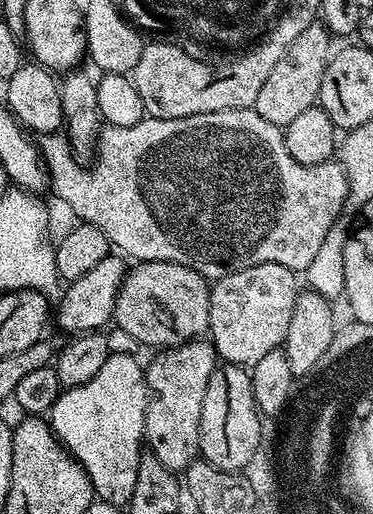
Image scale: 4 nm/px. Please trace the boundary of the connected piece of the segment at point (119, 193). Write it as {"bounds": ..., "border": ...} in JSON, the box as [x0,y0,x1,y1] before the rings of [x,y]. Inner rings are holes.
{"bounds":[38,107,348,282],"border":[[[255,107],[218,110],[210,114],[194,114],[190,118],[170,118],[169,120],[159,120],[153,116],[148,116],[134,122],[134,126],[110,124],[101,127],[98,133],[100,161],[97,162],[96,169],[83,168],[80,165],[83,163],[73,151],[67,135],[41,135],[38,147],[40,155],[44,158],[44,166],[48,170],[50,192],[53,192],[77,216],[75,218],[77,221],[102,230],[102,234],[106,234],[109,245],[117,253],[123,254],[132,262],[161,260],[162,262],[181,264],[198,274],[202,274],[212,282],[222,279],[227,272],[237,272],[239,268],[249,268],[259,264],[277,264],[291,268],[297,274],[303,273],[304,268],[310,266],[311,260],[318,254],[318,249],[321,248],[326,233],[330,231],[330,226],[334,226],[336,219],[344,212],[344,203],[348,197],[348,179],[339,162],[335,159],[327,160],[321,164],[294,162],[294,158],[290,158],[290,150],[286,150],[281,125],[266,122],[266,118],[262,118],[262,114],[258,114]]]}

